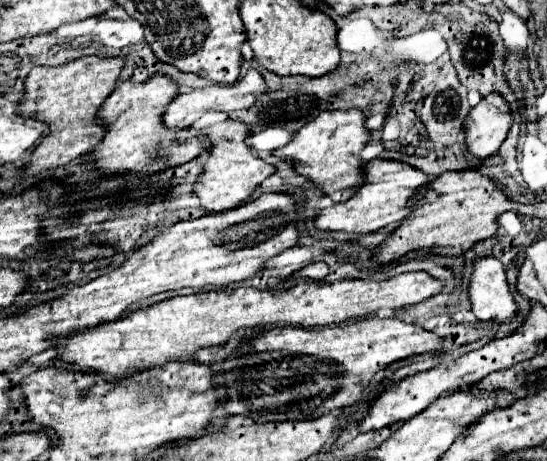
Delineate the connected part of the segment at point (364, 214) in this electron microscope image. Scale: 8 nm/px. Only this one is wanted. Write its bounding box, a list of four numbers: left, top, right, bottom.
[315,159,437,233]

